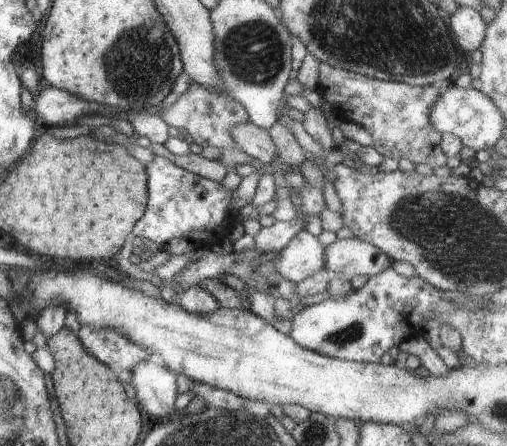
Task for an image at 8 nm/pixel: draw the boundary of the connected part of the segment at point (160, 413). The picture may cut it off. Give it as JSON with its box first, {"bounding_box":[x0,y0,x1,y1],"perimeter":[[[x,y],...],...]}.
{"bounding_box":[130,361,179,420],"perimeter":[[[142,361],[136,367],[130,369],[131,381],[135,389],[137,403],[154,420],[169,418],[175,413],[176,399],[179,395],[176,387],[176,375],[166,367],[162,367],[150,361]]]}

